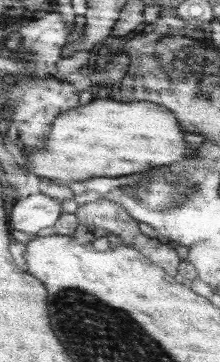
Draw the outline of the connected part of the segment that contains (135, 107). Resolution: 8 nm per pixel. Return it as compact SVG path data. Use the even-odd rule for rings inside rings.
M110 98L90 101L87 104L77 106L75 111L69 110L59 114L53 127L47 135L45 147L39 151L31 151L25 155L25 169L29 173L35 173L37 177L51 179L59 185L65 186L67 181L83 181L93 178L120 178L126 175L141 173L153 167L161 165L177 165L182 161L194 159L198 151L187 145L183 139L184 131L178 126L177 118L164 107L151 102L127 102L111 101Z

